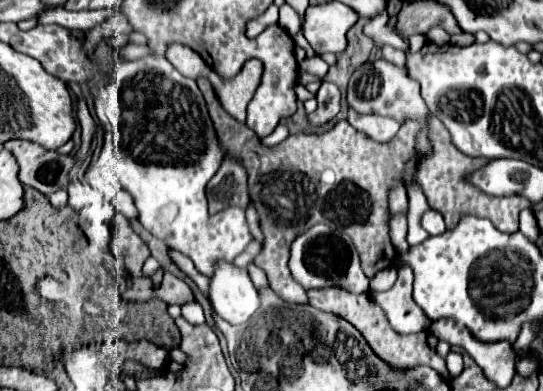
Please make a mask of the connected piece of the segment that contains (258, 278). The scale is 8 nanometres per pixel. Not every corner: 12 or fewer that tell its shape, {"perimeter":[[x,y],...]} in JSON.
{"perimeter":[[248,266],[248,274],[256,288],[268,286],[266,274],[254,266]]}

